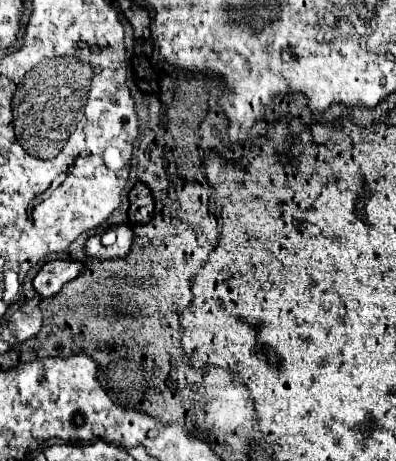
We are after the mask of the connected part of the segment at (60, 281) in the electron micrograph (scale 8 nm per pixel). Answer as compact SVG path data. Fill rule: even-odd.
M71 259L49 261L41 267L37 277L33 279L33 285L41 297L51 297L59 293L61 287L71 279L75 279L81 271L83 271L81 261L71 261Z

